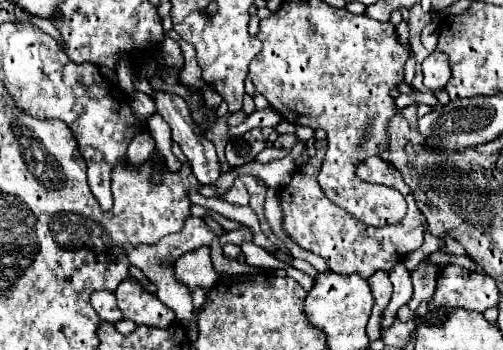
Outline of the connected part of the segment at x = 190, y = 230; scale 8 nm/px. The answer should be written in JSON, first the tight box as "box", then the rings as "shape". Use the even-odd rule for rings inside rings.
{"box":[124,216,214,326],"shape":[[[190,216],[180,232],[164,236],[158,244],[152,244],[152,246],[148,246],[148,244],[140,244],[140,246],[126,244],[126,248],[124,248],[130,264],[138,266],[145,276],[149,278],[150,282],[156,285],[157,297],[162,300],[168,308],[172,308],[172,310],[176,312],[176,320],[182,322],[184,326],[188,326],[188,322],[194,319],[194,305],[189,290],[176,280],[174,269],[172,268],[182,254],[186,254],[186,252],[190,252],[190,250],[194,250],[194,248],[200,248],[200,246],[204,246],[204,244],[208,246],[208,244],[212,242],[212,238],[214,238],[214,234],[208,230],[208,226],[206,226],[200,218]]]}

